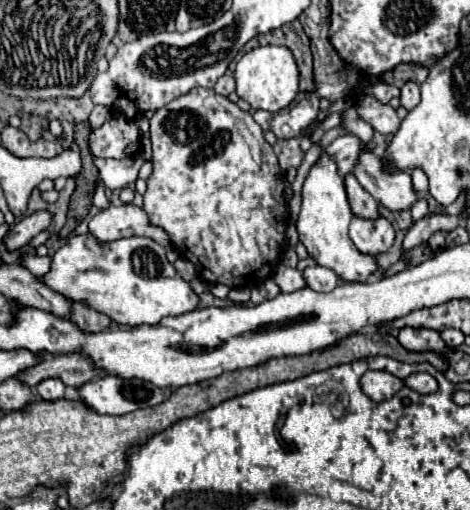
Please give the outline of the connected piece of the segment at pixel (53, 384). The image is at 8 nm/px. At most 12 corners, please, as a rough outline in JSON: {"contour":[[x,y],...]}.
{"contour":[[45,379],[37,393],[45,401],[63,399],[61,379]]}

